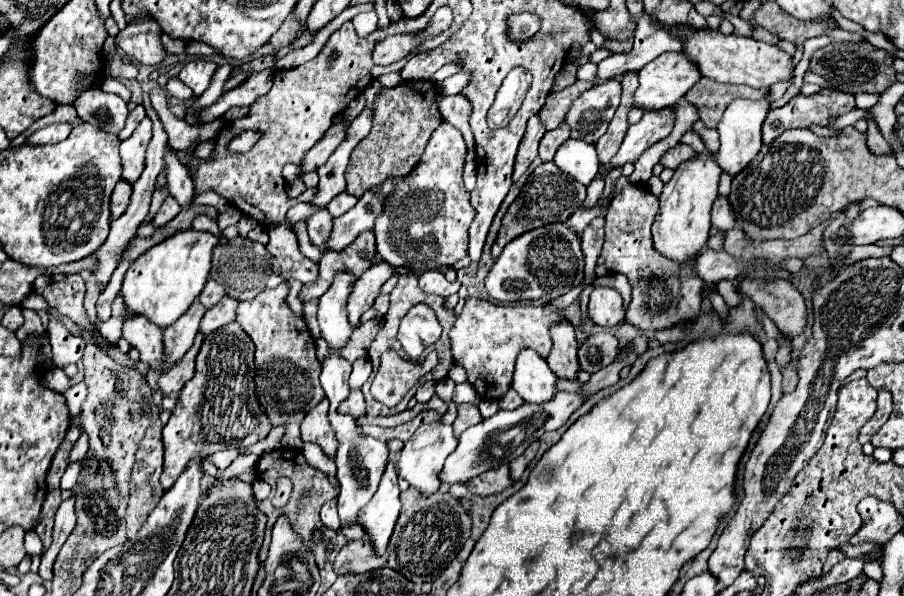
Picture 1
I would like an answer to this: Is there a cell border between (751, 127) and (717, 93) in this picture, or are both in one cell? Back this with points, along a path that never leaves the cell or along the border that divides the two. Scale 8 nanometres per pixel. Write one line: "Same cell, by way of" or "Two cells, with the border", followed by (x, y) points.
Two cells, with the border (717, 129), (725, 110), (734, 99), (743, 97), (758, 100), (761, 99), (761, 96), (764, 96), (764, 91)

